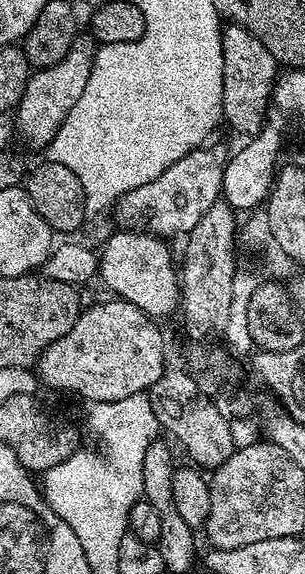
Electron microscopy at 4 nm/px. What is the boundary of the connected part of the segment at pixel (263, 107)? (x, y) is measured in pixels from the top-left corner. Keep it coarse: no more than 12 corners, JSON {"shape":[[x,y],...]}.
{"shape":[[245,27],[222,30],[224,122],[261,132],[279,64]]}

